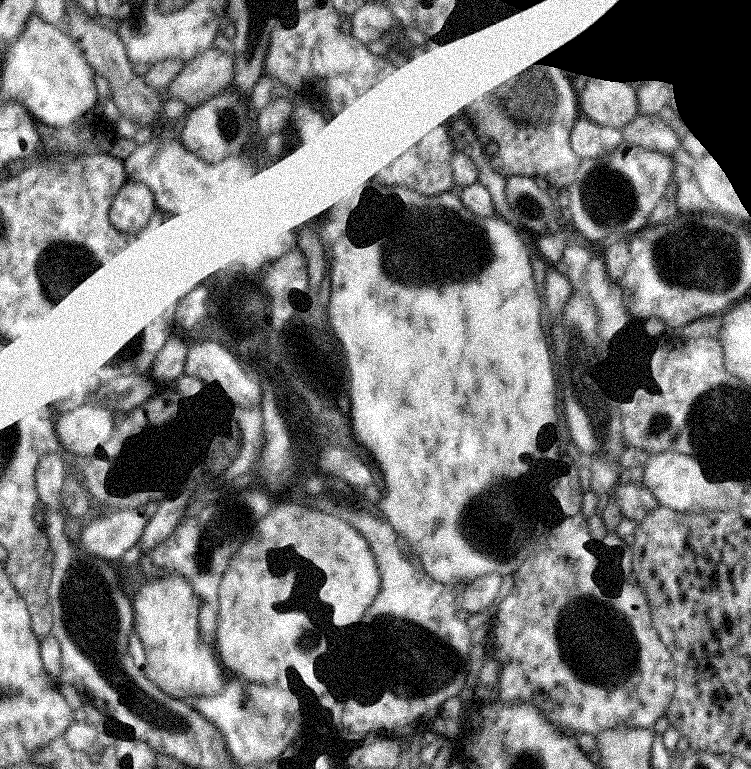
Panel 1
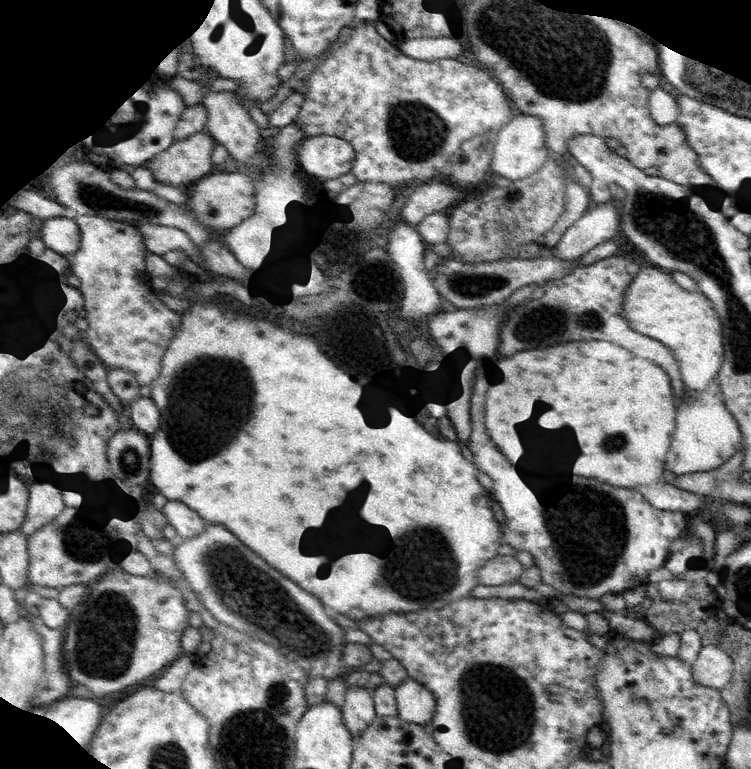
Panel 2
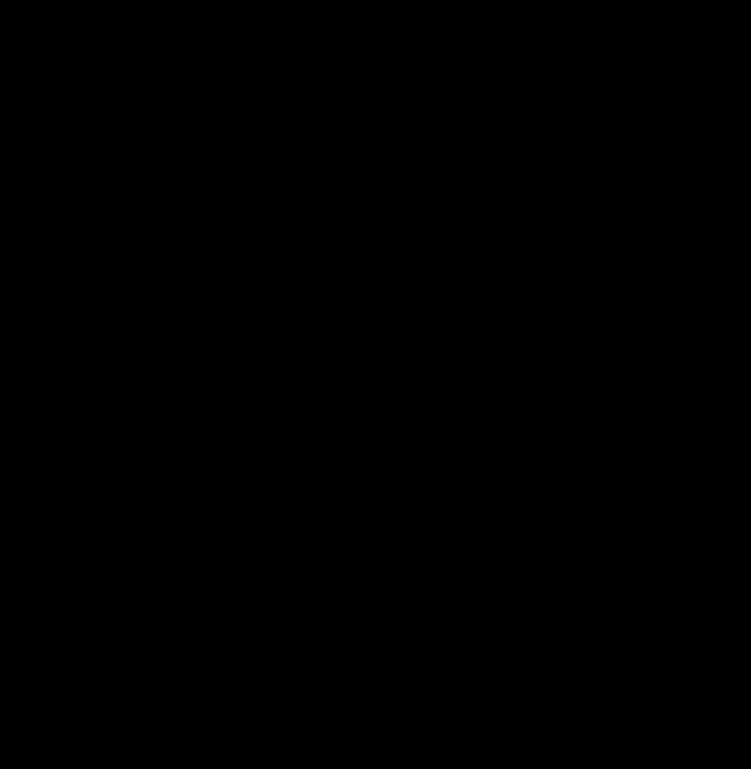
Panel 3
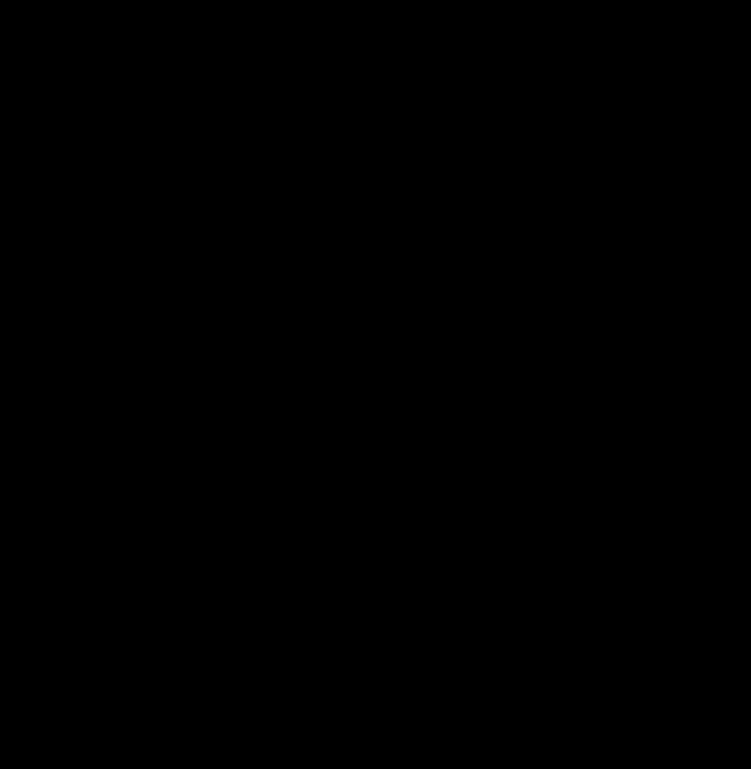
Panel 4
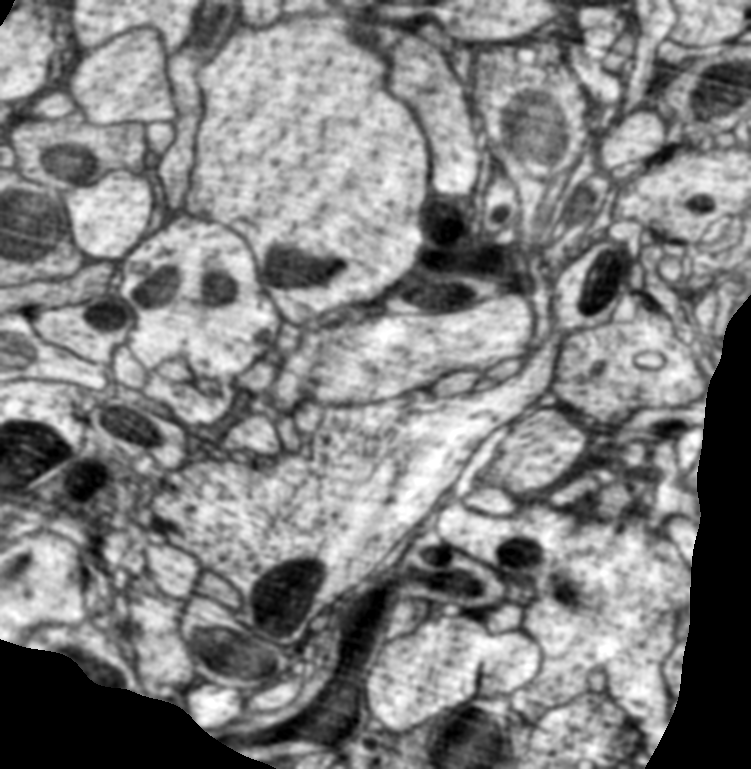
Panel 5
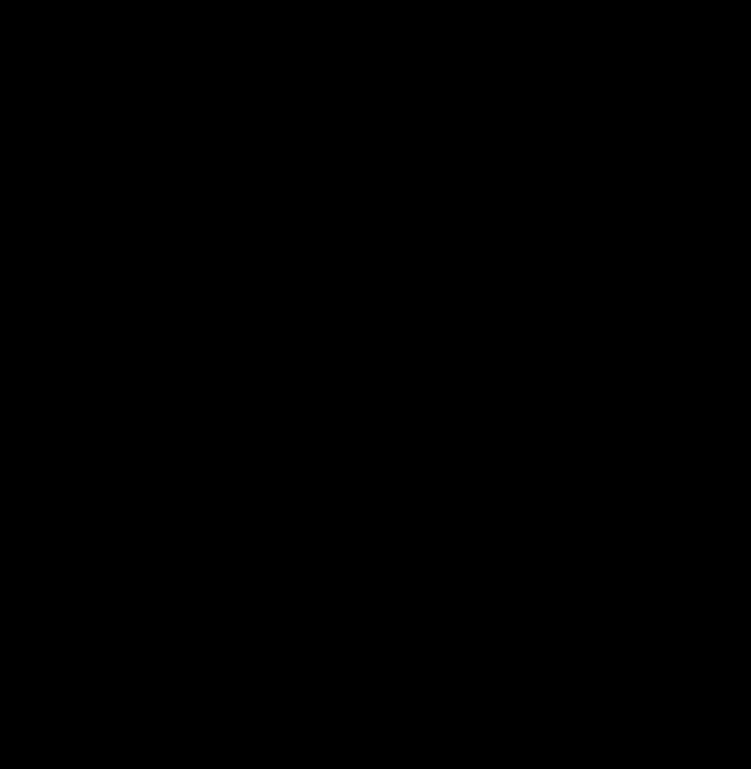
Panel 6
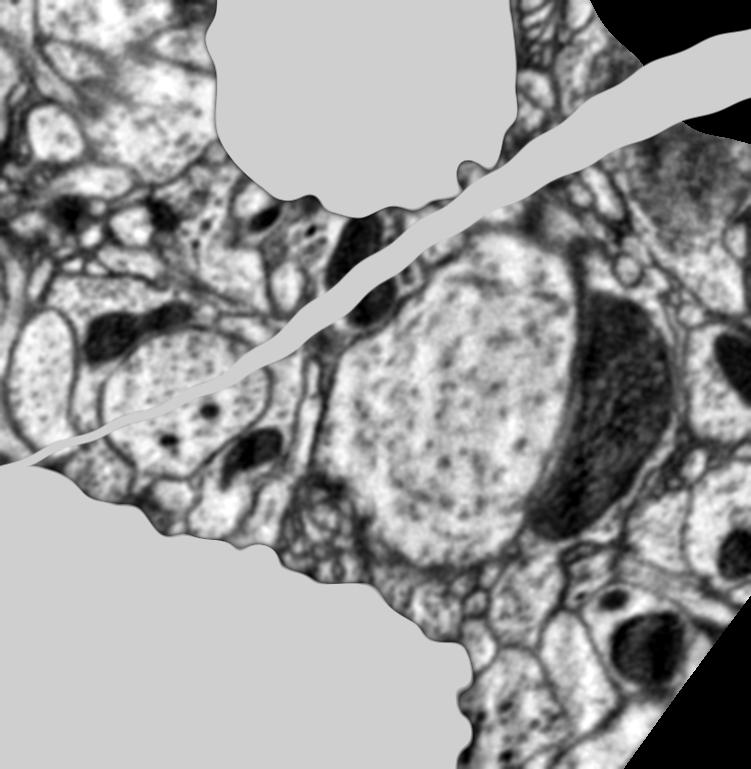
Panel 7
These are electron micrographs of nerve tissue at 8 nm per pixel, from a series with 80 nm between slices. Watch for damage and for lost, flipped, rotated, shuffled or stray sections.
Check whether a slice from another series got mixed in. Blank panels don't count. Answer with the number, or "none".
5

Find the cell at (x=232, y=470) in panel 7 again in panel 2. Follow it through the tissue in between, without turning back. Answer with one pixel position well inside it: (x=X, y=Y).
(x=588, y=537)

